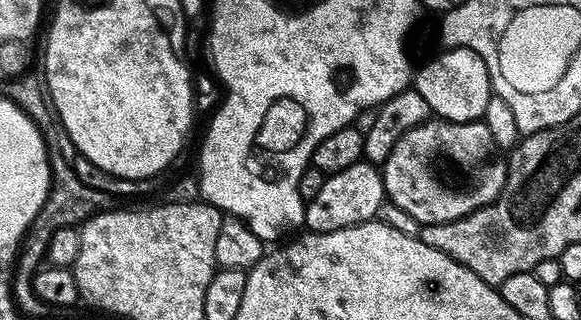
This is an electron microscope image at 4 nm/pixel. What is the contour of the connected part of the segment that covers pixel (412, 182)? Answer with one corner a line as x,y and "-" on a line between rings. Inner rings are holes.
428,119
400,136
387,161
381,165
381,172
386,200
397,203
401,211
409,211
409,215
413,215
420,226
425,226
468,217
473,211
496,201
505,187
507,157
504,150
493,143
493,135
489,135
489,127
482,120
457,123

